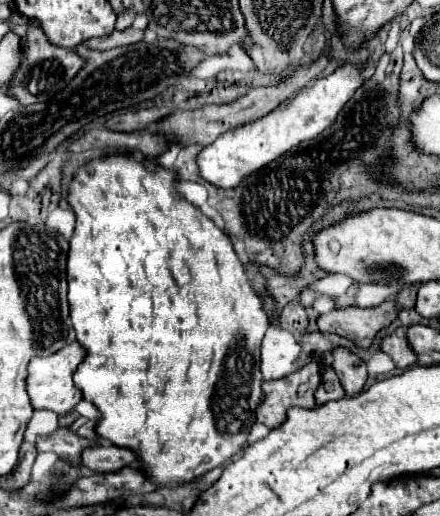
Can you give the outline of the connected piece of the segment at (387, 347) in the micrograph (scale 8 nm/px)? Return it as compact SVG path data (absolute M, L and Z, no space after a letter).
M401 326L391 336L385 336L381 340L381 350L385 354L389 354L391 360L395 362L395 366L401 370L417 360L417 356L411 356L411 348L405 338L405 328L401 328Z

